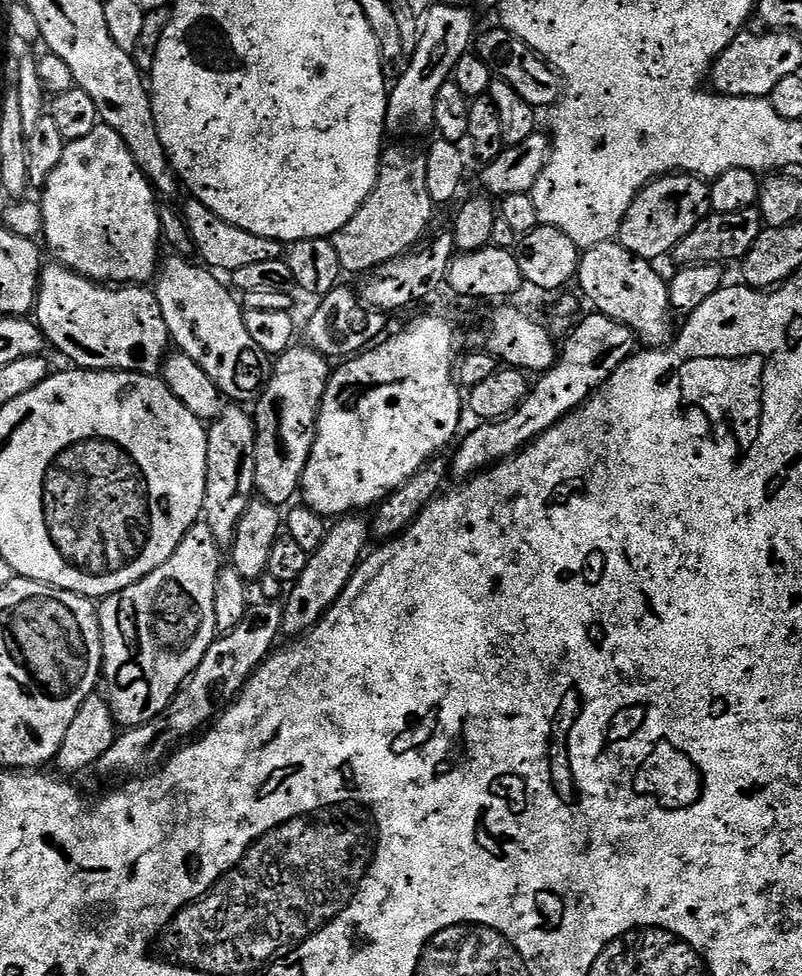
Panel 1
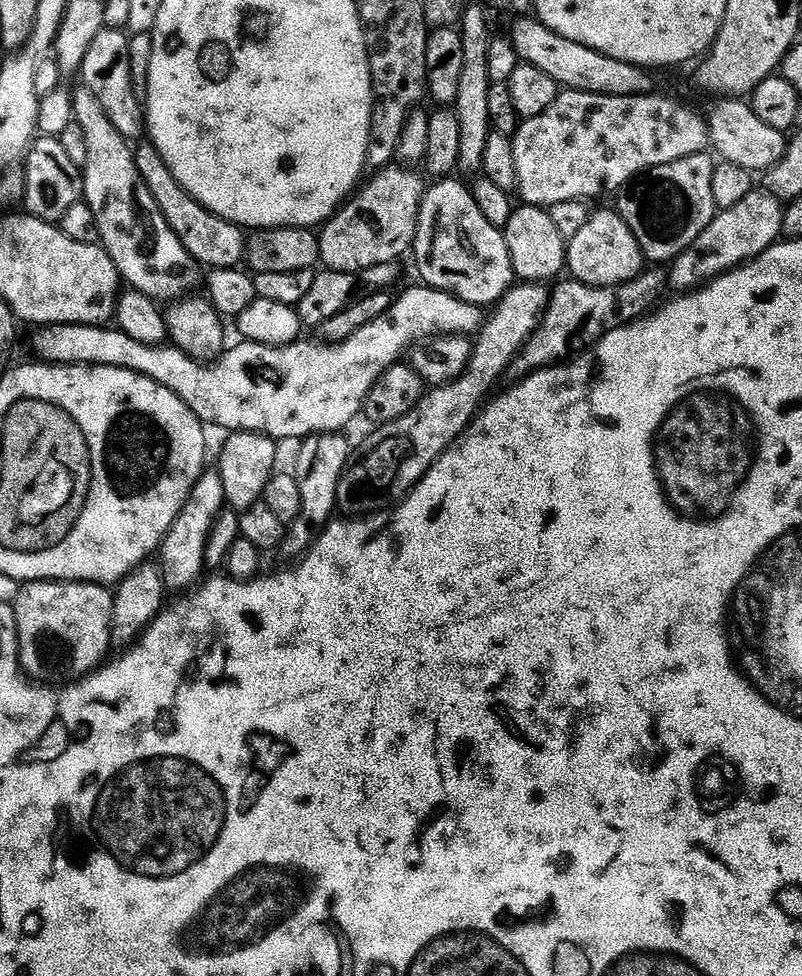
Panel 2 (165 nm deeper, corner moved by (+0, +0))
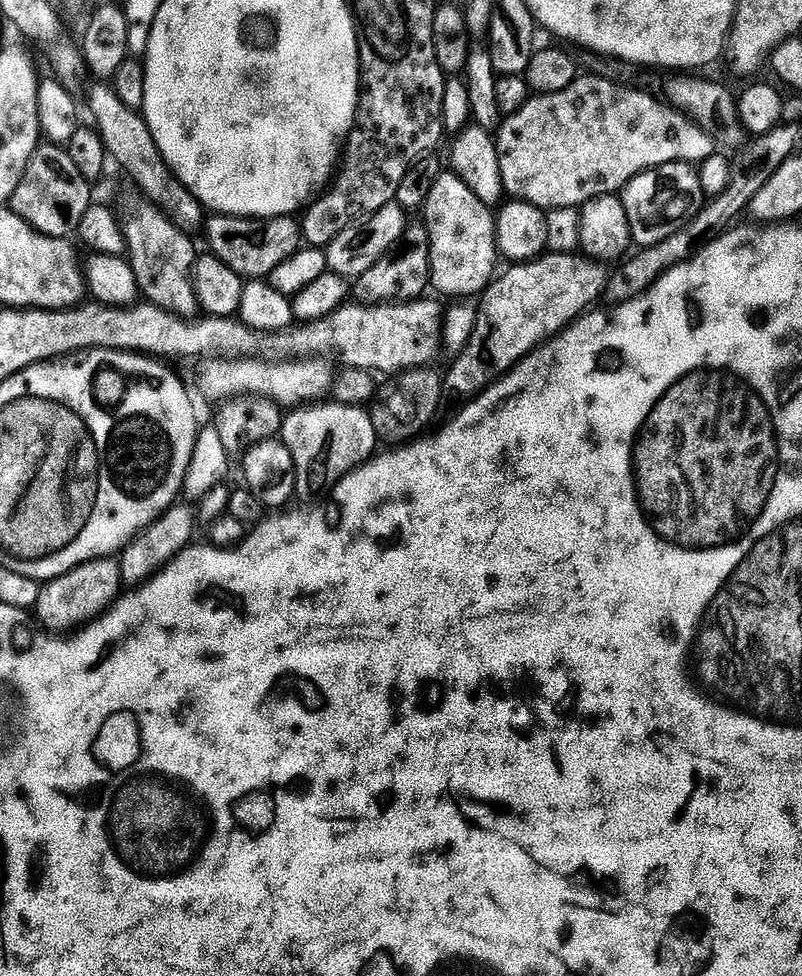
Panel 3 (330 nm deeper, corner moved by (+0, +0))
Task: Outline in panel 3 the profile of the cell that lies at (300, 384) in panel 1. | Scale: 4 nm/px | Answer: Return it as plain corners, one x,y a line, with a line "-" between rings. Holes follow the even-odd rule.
419,222
409,223
405,228
396,247
388,255
383,256
377,264
370,266
366,274
355,277
354,296
361,304
376,304
383,302
396,302
403,297
404,300
415,300
425,295
424,291
429,291
432,283
432,267
430,266
430,234
428,233
427,223

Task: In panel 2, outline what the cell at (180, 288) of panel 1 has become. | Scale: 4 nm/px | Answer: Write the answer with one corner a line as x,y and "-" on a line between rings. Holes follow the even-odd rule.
77,87
76,92
71,93
72,115
74,123
82,126
82,134
86,134
86,162
82,166
84,173
84,194
82,200
88,204
97,222
99,243
114,262
114,266
120,271
121,281
129,289
146,294
151,300
157,302
174,302
185,297
193,291
196,283
201,283
202,272
196,265
194,257
188,253
189,245
170,230
166,218
158,210
158,202
146,186
142,174
136,165
136,154
133,145
114,128
110,119
102,110
98,99
86,87

